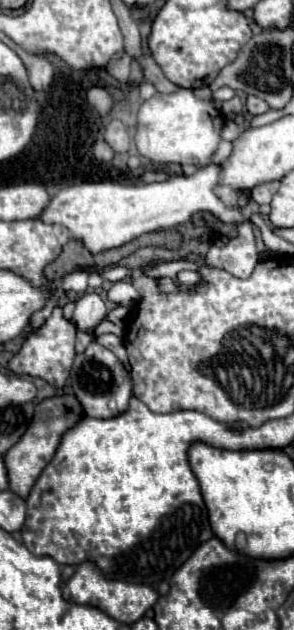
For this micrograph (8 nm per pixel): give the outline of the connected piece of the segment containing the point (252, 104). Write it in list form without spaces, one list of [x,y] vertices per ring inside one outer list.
[[[250,95],[250,97],[246,99],[246,109],[248,109],[248,113],[250,113],[250,115],[262,115],[262,113],[266,113],[266,111],[268,111],[268,105],[266,105],[260,97]]]

